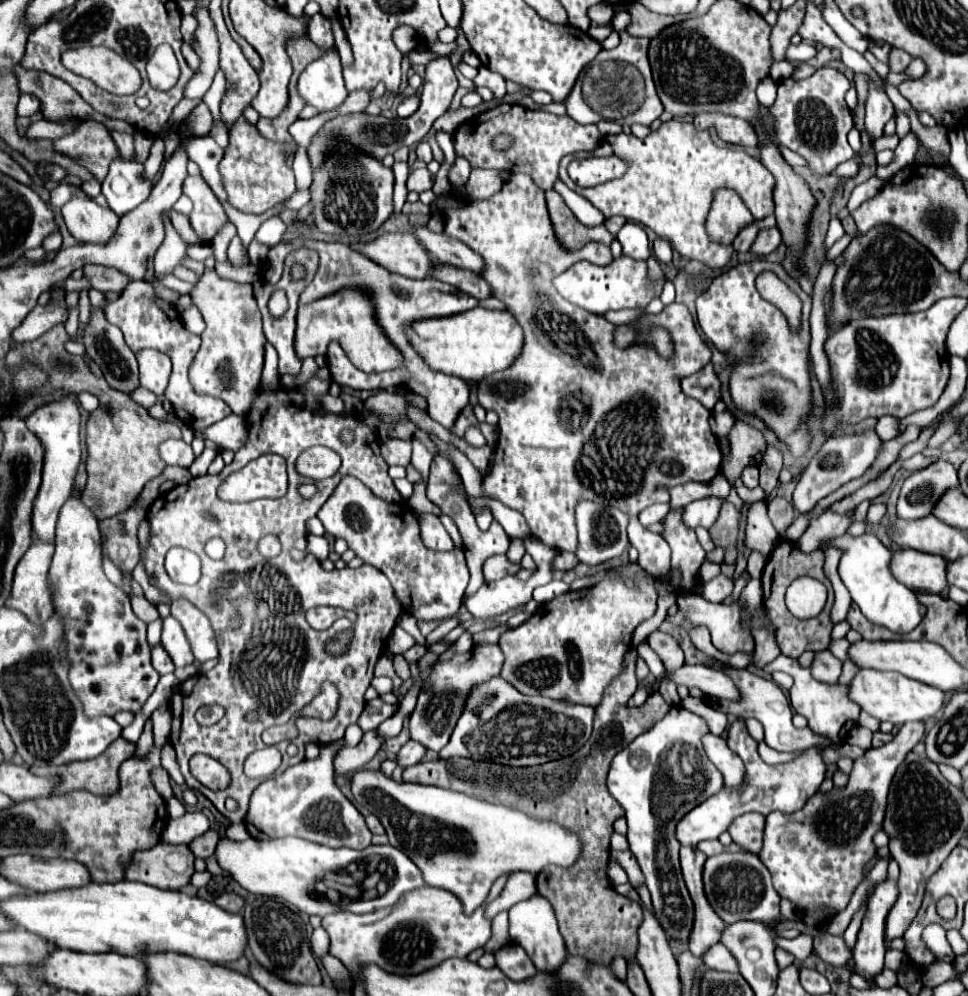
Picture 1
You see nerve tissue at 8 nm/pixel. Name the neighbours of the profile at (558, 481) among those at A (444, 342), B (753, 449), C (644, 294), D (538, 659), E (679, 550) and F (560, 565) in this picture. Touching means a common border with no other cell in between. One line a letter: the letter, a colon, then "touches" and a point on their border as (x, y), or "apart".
A: touches (518, 352)
B: touches (721, 462)
C: touches (567, 268)
D: touches (644, 568)
E: touches (669, 548)
F: touches (565, 550)

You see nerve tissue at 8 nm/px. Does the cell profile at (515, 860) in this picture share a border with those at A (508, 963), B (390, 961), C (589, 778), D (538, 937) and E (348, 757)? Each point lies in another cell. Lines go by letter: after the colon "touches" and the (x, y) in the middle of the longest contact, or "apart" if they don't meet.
A: apart
B: touches (455, 897)
C: touches (514, 809)
D: apart
E: touches (356, 771)

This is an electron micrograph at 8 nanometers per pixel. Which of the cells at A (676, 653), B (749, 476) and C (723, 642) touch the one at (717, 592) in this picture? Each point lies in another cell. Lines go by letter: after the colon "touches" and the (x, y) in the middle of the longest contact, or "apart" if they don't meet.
A: apart
B: apart
C: touches (713, 602)

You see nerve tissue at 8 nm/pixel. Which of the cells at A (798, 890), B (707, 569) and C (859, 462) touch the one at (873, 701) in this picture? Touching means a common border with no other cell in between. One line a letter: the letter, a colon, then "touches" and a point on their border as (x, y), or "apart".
A: touches (912, 720)
B: apart
C: apart

